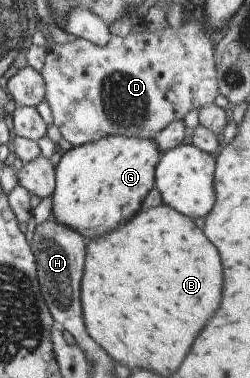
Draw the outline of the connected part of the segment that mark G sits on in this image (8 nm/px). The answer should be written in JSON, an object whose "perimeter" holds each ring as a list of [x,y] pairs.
{"perimeter":[[[104,136],[94,143],[72,147],[60,156],[54,167],[51,216],[57,223],[78,232],[84,240],[96,239],[114,231],[117,226],[125,225],[140,210],[145,195],[154,187],[154,168],[159,157],[155,143],[138,136]]]}

